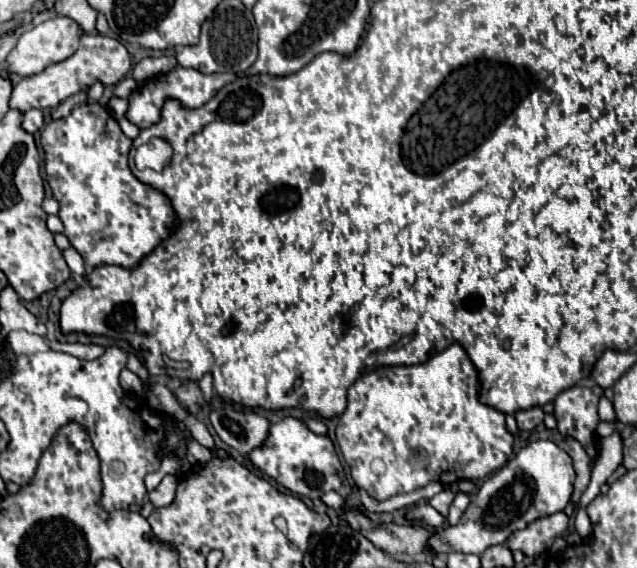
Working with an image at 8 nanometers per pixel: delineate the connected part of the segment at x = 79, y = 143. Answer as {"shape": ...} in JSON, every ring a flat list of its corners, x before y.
{"shape":[[100,104,74,106,66,118,52,120,42,130,42,148,46,154,46,180,52,188,52,196,60,202,60,220,64,222,64,234,70,244,82,254,88,268,100,264,116,264,134,268,150,254,164,238,174,230,176,216,166,196,146,184,142,184,128,168,128,150,132,140,124,136,118,122]]}

